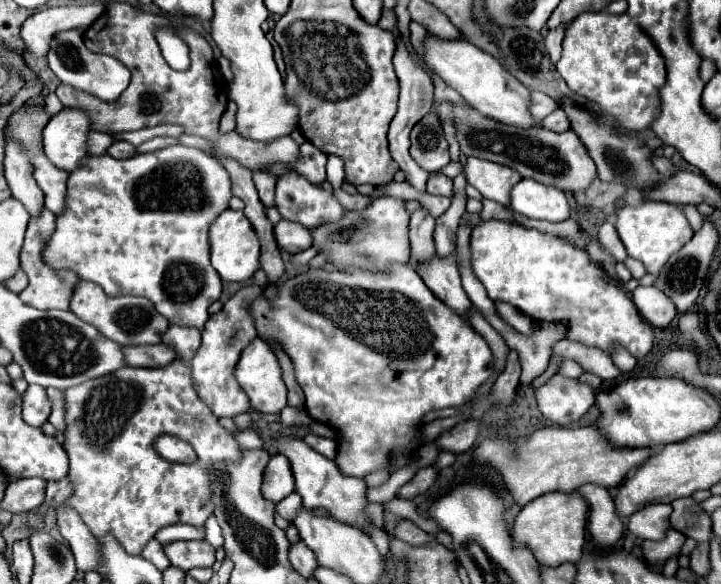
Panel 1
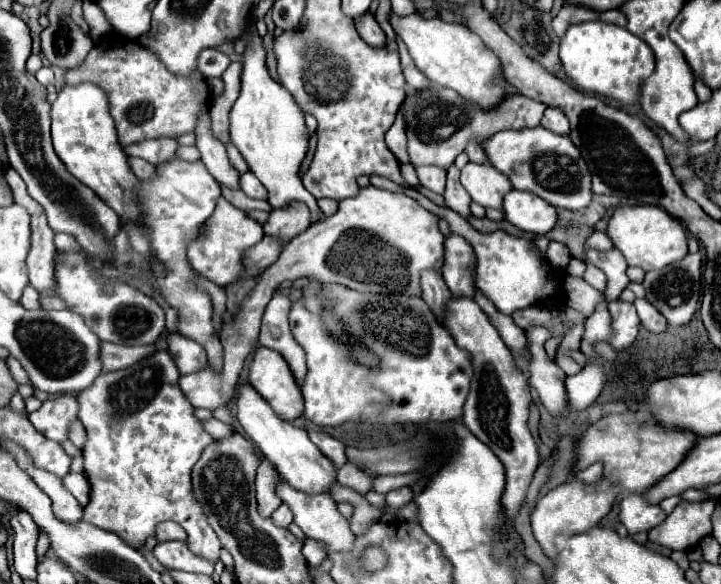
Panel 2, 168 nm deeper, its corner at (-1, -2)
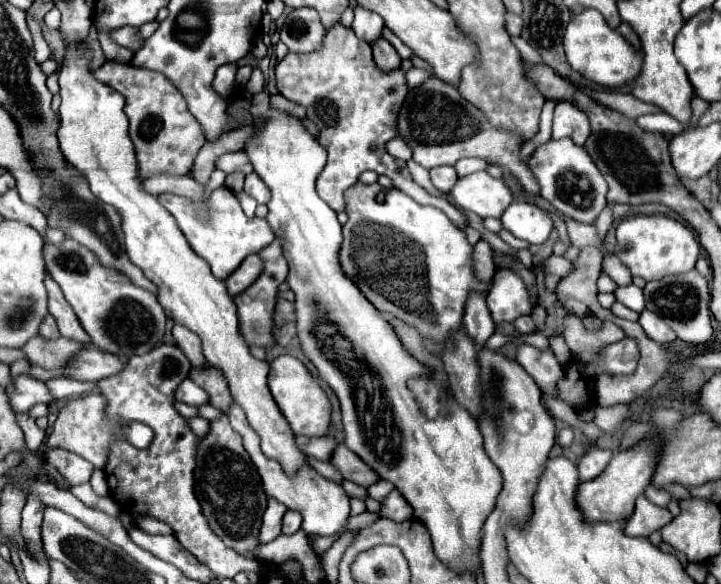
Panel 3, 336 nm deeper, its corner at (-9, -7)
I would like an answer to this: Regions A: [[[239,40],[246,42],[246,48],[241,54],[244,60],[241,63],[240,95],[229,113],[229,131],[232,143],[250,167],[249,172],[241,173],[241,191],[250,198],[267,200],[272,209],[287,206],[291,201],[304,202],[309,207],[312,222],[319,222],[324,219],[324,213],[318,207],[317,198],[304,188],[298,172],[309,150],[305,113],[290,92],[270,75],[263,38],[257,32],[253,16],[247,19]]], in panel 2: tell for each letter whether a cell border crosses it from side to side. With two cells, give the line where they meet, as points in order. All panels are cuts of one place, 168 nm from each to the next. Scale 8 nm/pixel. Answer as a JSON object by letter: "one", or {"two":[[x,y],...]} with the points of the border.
{"A":{"two":[[249,172],[251,171],[264,186],[267,191],[267,199]]}}

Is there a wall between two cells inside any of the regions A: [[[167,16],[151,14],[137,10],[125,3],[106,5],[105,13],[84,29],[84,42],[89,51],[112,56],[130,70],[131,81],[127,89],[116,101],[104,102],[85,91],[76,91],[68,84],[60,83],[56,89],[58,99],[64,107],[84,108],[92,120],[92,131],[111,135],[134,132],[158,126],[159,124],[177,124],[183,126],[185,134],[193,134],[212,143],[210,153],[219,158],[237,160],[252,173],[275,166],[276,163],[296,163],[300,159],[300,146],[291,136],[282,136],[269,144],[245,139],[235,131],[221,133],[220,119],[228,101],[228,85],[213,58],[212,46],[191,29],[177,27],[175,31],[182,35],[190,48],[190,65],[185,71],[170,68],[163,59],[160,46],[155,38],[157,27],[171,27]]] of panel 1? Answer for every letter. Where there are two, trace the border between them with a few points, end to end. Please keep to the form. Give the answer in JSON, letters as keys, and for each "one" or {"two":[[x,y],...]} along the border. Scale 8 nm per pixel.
{"A":"one"}

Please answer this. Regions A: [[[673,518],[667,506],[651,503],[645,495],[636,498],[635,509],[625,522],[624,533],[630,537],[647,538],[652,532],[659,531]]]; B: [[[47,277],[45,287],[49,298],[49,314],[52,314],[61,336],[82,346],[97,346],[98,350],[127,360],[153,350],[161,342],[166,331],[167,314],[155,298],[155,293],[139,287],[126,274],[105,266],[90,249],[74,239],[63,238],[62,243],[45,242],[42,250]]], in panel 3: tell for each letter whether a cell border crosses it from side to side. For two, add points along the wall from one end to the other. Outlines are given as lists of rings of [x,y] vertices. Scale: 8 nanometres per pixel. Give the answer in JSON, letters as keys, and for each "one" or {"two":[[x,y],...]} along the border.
{"A":"one","B":{"two":[[47,276],[59,287],[63,297],[79,320],[79,324],[88,335],[91,345]]}}

